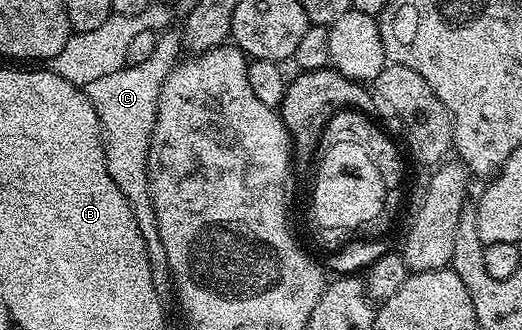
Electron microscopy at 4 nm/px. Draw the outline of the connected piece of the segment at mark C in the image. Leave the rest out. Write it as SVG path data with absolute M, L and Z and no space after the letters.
M168 28L157 37L154 53L142 64L125 65L116 72L107 73L98 80L89 82L86 93L98 120L104 137L104 155L110 180L118 184L118 192L126 196L134 220L138 220L138 232L146 244L146 256L150 260L150 276L154 278L154 288L162 296L172 290L172 274L166 264L166 248L162 248L162 236L158 236L158 216L154 216L154 204L148 183L148 149L150 136L154 132L156 119L156 97L172 67L182 58L180 30Z

